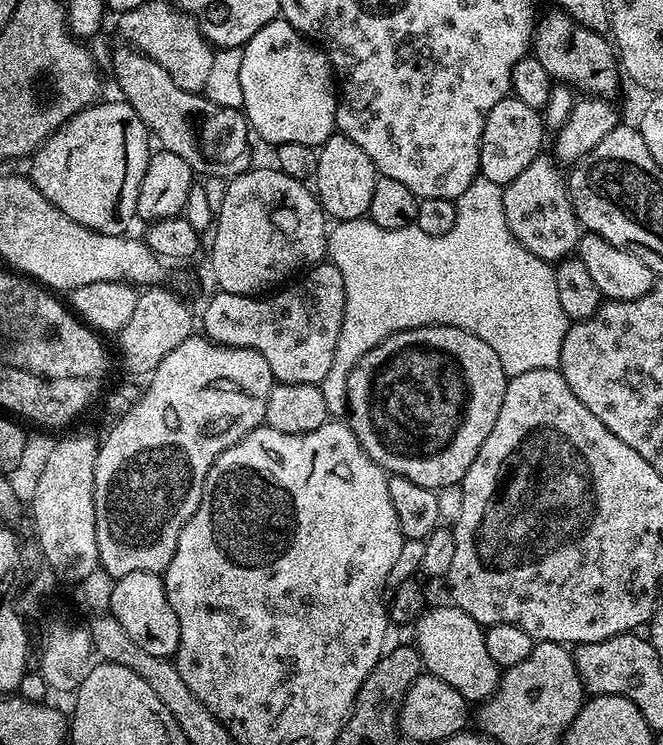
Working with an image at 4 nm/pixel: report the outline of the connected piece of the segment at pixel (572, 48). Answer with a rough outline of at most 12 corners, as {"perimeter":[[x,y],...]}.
{"perimeter":[[551,11],[534,28],[546,74],[577,93],[615,97],[609,37]]}

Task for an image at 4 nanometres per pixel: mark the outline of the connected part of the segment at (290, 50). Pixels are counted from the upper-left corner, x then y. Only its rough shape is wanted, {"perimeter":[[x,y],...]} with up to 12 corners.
{"perimeter":[[283,18],[243,50],[242,111],[272,146],[337,131],[328,55]]}

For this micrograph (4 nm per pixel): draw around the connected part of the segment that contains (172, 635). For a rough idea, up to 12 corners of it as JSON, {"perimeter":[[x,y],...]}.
{"perimeter":[[158,572],[119,577],[108,612],[151,656],[175,657],[178,614]]}

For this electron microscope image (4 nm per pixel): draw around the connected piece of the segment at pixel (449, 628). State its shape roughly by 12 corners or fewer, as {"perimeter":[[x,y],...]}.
{"perimeter":[[461,608],[427,610],[414,647],[464,700],[488,700],[502,670]]}

